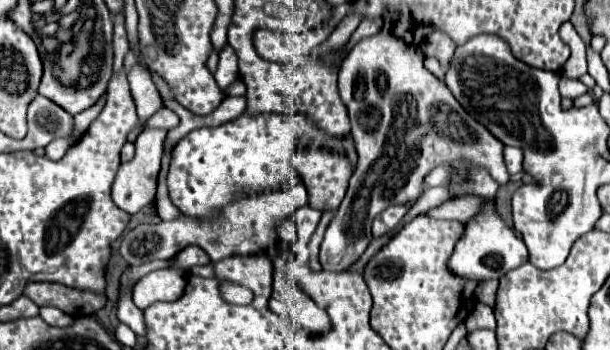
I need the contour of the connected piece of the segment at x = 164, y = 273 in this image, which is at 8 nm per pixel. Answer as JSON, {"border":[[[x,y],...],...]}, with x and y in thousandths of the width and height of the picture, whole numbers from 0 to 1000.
{"border":[[[287,766],[244,777],[218,817],[218,863],[238,886],[257,857],[290,857],[303,823],[303,783]]]}

